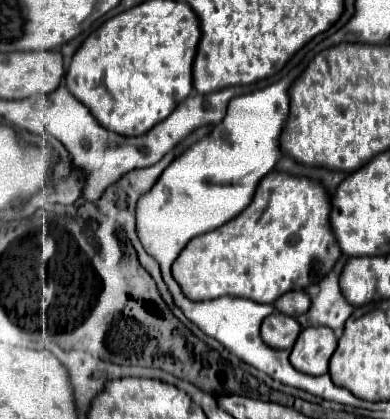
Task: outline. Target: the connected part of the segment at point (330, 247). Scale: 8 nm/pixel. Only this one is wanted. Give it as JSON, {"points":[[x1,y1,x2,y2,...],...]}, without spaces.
{"points":[[269,172,253,202,221,228,193,238,173,264,173,276,191,300,239,296,273,304,289,290,305,290,325,278,343,256,329,222,331,196,321,182]]}

